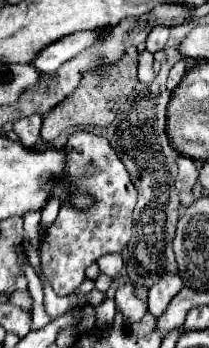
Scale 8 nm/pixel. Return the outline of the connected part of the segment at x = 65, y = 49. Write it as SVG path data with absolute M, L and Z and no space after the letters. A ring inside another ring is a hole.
M92 30L92 32L74 32L74 34L68 34L68 36L52 42L52 44L48 44L46 48L42 48L36 54L36 58L34 58L34 68L38 68L44 74L50 74L50 72L58 70L60 64L64 64L70 58L78 56L96 38L100 38L104 34L106 34L106 30Z

